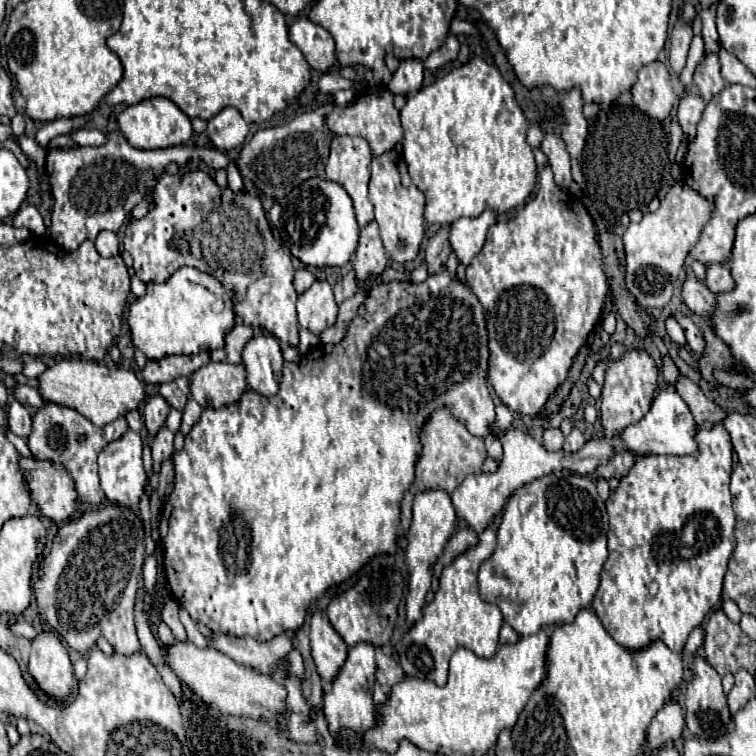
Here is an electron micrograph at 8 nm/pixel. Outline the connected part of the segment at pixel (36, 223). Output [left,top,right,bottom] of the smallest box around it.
[11,205,45,235]

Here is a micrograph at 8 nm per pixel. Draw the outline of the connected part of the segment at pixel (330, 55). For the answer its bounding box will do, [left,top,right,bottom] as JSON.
[289,17,337,73]

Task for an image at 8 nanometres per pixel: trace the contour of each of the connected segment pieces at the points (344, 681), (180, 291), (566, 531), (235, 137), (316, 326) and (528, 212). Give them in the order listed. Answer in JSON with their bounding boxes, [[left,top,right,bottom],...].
[[323,643,375,745],[127,267,235,361],[479,473,607,635],[207,107,249,151],[297,281,337,335],[467,165,609,415]]

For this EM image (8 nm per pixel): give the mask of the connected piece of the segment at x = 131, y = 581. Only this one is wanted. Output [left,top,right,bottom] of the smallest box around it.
[35,505,145,655]

